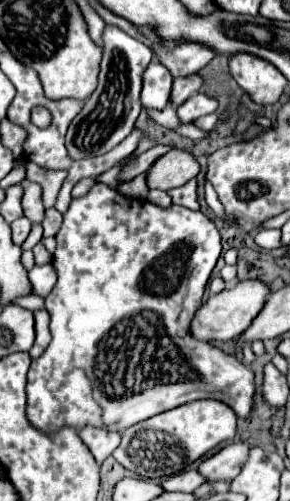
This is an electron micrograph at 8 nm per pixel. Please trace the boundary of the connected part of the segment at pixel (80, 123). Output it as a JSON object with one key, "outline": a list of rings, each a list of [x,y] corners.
{"outline":[[[107,26],[103,32],[105,48],[103,48],[103,60],[101,60],[101,72],[99,72],[99,84],[95,92],[85,100],[83,110],[73,118],[69,124],[67,136],[65,136],[65,148],[71,158],[91,158],[101,156],[115,148],[119,142],[123,142],[141,112],[141,74],[153,60],[153,52],[139,40],[127,36],[123,30],[115,26]]]}

